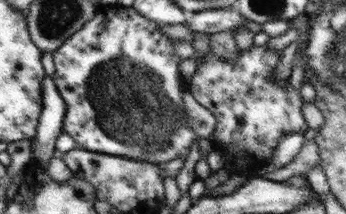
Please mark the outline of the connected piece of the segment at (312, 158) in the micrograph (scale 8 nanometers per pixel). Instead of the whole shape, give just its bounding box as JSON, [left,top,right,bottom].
[261,139,320,182]

